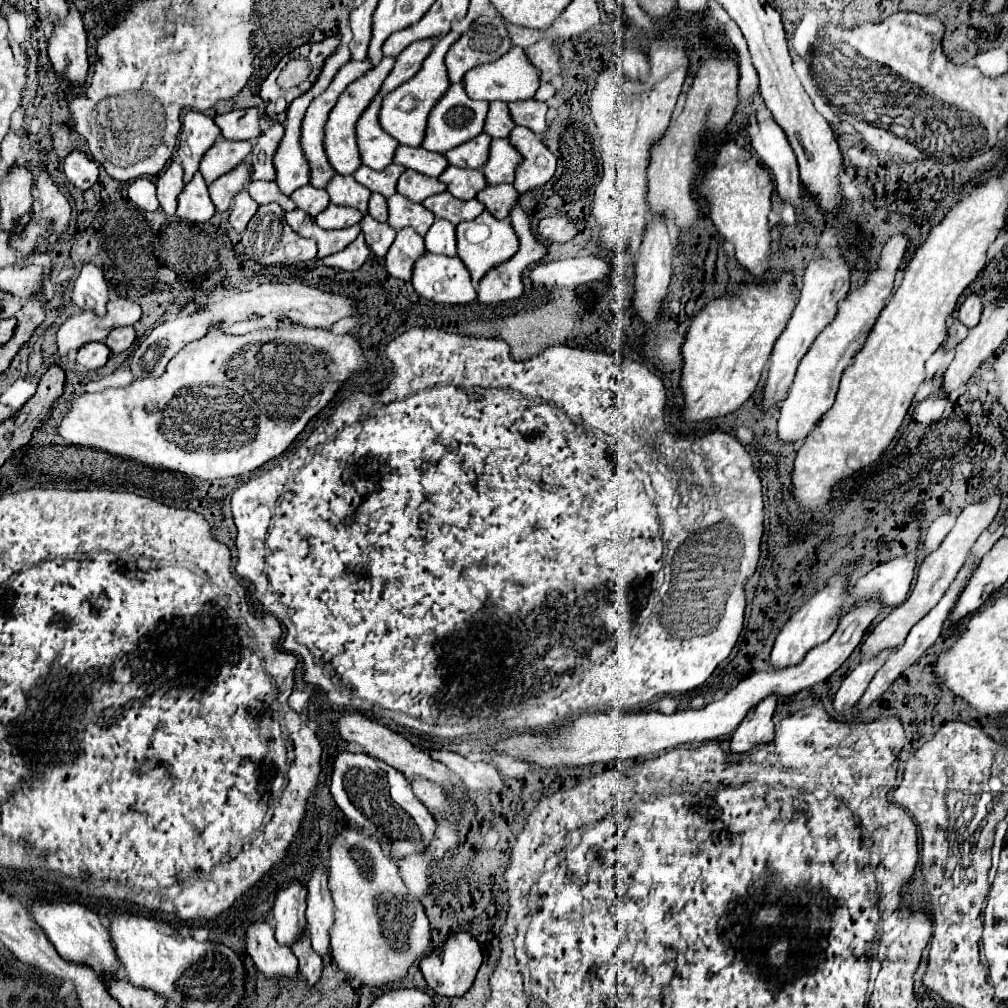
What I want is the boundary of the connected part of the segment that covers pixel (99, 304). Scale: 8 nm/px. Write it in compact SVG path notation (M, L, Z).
M94 263L82 265L82 271L74 281L72 301L86 311L94 311L98 315L104 313L108 301L108 283L104 279L104 271L98 265Z

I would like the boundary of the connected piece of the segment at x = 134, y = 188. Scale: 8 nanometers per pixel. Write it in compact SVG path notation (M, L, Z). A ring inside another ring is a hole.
M140 177L136 179L130 187L128 187L128 197L130 201L134 201L140 209L144 211L156 211L158 209L158 199L156 199L156 185L146 179Z

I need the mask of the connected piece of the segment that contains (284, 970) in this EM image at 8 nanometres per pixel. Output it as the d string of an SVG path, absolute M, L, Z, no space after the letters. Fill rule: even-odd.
M256 921L248 925L246 953L266 977L294 977L298 973L298 959L290 947L284 947L274 939L274 927L268 921Z

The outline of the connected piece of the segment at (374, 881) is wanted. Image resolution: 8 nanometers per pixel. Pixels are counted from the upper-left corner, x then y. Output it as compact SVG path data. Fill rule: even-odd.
M342 831L330 845L330 869L328 887L334 899L334 925L330 929L330 951L332 957L344 973L360 979L370 987L384 987L388 983L400 981L416 959L428 953L430 945L430 923L420 901L416 901L408 887L404 885L398 867L388 859L380 845L362 835L360 831Z

